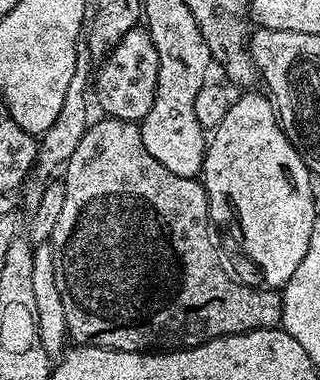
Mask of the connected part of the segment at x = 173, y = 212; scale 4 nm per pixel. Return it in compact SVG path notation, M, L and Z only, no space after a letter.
M110 117L100 120L100 123L92 122L88 126L85 137L81 137L81 145L77 145L77 149L73 149L73 157L67 159L65 174L61 179L65 189L65 201L49 240L57 273L57 293L61 293L61 306L65 308L68 336L79 345L108 347L114 351L151 353L156 349L196 347L222 335L240 335L246 331L256 331L259 327L279 327L283 317L283 300L280 292L275 289L264 289L262 286L246 287L245 284L231 279L230 273L219 264L215 235L211 232L211 210L202 182L198 178L177 177L177 173L169 173L169 169L165 169L165 165L161 165L161 161L157 161L153 153L149 153L149 149L145 149L145 141L141 141L139 123L124 123L121 119Z

